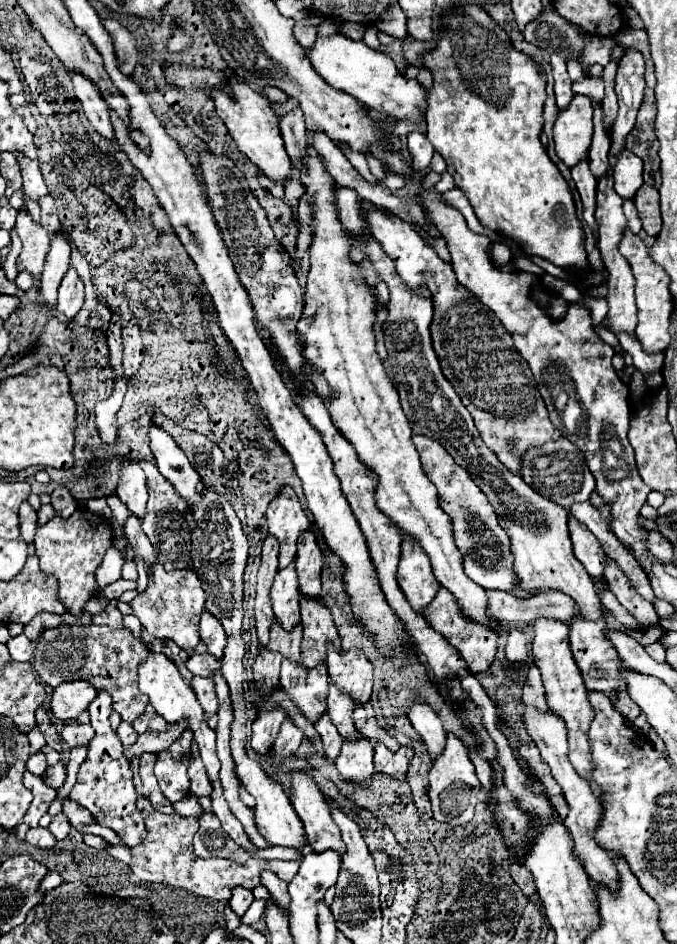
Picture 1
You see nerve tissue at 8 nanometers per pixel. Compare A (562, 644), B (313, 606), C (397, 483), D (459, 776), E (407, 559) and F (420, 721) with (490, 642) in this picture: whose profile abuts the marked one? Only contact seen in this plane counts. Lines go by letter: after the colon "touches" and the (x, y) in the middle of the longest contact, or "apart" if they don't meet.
A: apart
B: apart
C: touches (465, 614)
D: apart
E: touches (430, 601)
F: apart

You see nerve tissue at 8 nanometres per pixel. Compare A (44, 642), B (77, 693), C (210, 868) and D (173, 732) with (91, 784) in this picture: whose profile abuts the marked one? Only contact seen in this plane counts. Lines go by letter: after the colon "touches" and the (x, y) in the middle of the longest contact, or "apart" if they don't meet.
A: touches (109, 695)
B: touches (92, 701)
C: touches (143, 823)
D: touches (126, 756)

